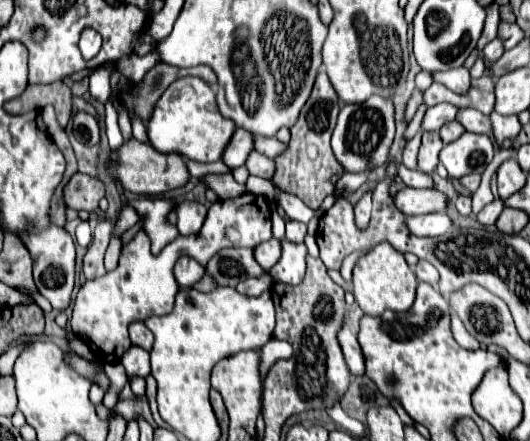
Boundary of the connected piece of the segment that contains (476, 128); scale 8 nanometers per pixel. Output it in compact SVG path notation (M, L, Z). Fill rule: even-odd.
M459 108L457 118L455 118L467 132L479 132L479 134L489 134L491 122L489 116L481 114L475 108Z

